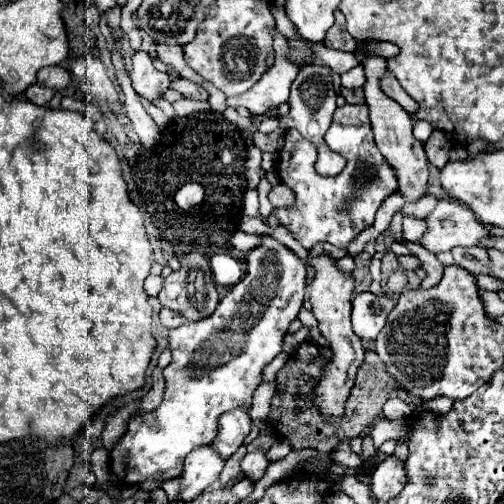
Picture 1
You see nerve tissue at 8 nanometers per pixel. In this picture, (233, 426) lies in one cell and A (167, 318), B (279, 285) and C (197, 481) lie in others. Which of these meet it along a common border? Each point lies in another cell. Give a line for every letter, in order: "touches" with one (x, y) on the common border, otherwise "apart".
A: apart
B: touches (222, 414)
C: touches (217, 453)

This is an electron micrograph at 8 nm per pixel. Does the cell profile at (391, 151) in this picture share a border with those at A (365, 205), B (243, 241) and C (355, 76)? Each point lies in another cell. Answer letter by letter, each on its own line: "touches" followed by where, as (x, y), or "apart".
A: touches (378, 148)
B: apart
C: touches (365, 75)

